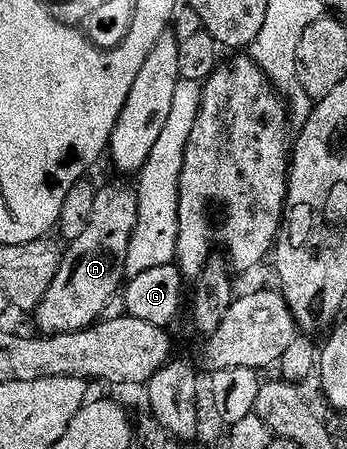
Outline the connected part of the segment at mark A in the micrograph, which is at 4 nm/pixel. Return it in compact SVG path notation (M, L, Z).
M109 184L98 191L95 210L91 210L91 222L87 222L83 238L72 241L66 247L69 249L64 249L55 282L43 294L43 302L39 302L35 313L38 333L82 332L104 317L107 302L122 291L127 250L138 218L137 193L130 185L128 188L125 184Z

